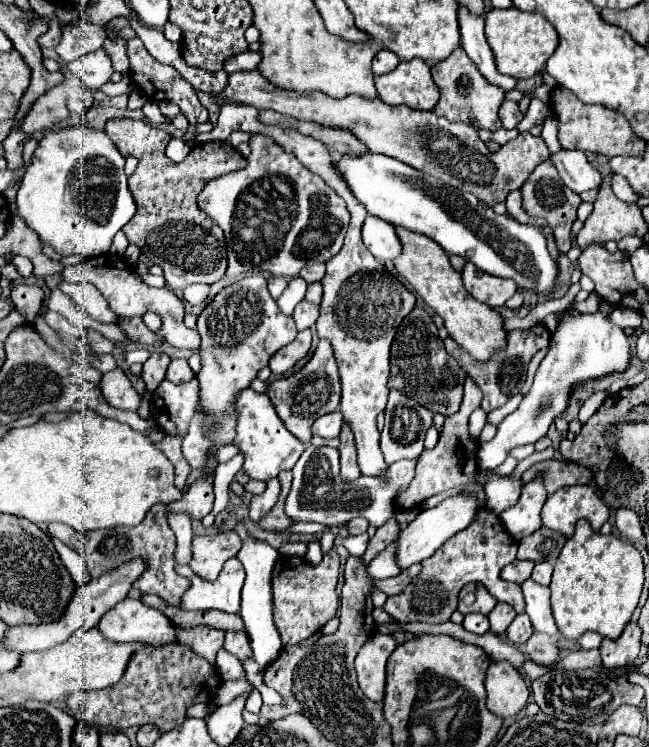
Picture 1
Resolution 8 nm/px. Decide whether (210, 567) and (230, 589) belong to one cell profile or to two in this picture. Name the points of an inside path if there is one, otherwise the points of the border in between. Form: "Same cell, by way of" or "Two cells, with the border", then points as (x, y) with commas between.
Two cells, with the border (191, 567), (192, 571), (201, 577), (201, 580), (206, 580), (207, 582), (215, 581), (219, 577), (224, 563), (230, 560)

